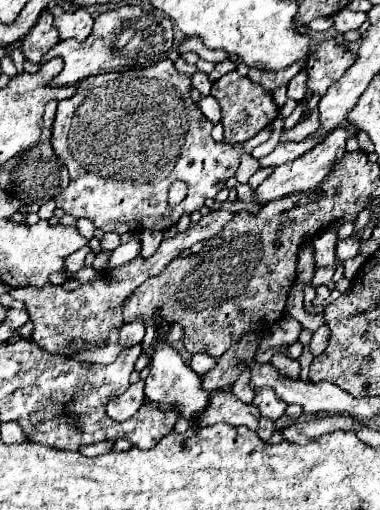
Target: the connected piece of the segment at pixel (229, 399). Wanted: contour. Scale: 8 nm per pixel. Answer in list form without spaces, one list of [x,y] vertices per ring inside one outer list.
[[[215,390],[211,392],[209,408],[201,412],[199,426],[213,426],[217,422],[225,424],[245,424],[251,430],[257,430],[259,422],[259,412],[257,406],[253,404],[243,404],[231,390]]]

